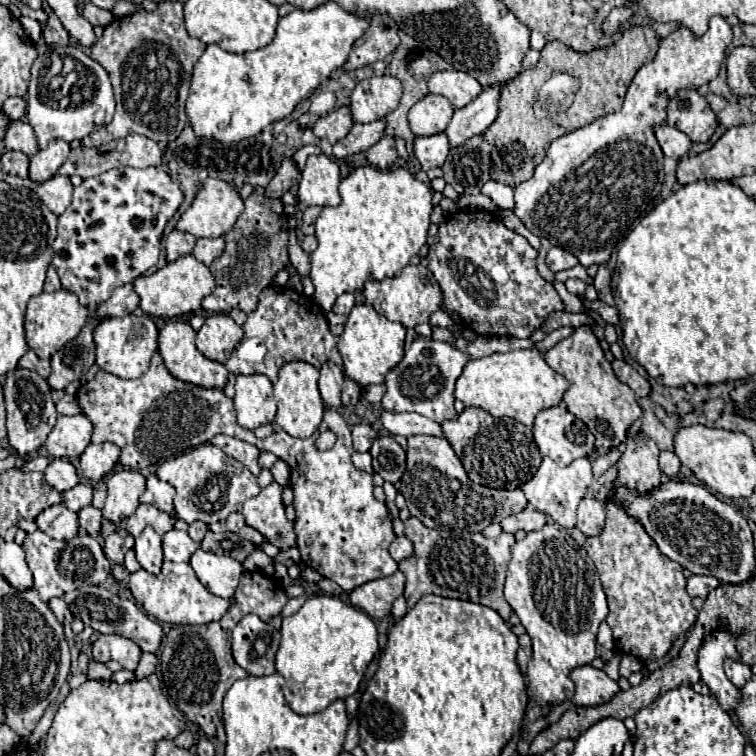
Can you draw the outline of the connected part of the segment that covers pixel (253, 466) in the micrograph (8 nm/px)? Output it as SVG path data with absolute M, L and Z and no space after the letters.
M215 436L215 440L211 440L213 444L217 444L227 456L243 462L245 468L249 468L255 476L259 476L261 468L257 466L257 458L261 454L261 450L253 444L247 444L239 438L231 438L231 436Z

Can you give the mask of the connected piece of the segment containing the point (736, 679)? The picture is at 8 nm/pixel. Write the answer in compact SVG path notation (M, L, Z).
M727 660L727 664L725 664L725 674L727 674L727 678L729 678L737 688L743 688L743 684L753 676L751 666L741 664L741 662L733 662L733 660Z

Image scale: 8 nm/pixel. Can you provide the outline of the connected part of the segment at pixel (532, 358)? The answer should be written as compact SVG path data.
M513 350L467 362L455 382L455 398L465 406L489 412L493 418L513 418L525 426L533 426L535 416L545 408L557 406L567 388L569 380L549 368L539 350Z

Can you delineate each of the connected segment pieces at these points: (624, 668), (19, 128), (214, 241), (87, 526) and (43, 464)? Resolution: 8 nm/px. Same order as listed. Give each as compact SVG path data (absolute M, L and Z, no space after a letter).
M623 656L623 660L621 660L621 676L631 676L633 672L639 672L641 670L641 666L643 666L643 662L641 660L637 660L637 658L633 658L633 656Z
M17 120L11 124L5 132L5 148L7 150L19 150L27 156L33 156L37 152L37 138L27 120Z
M197 238L193 256L205 266L211 266L211 262L223 254L223 248L225 248L223 238Z
M85 506L81 512L79 512L79 526L91 534L91 536L97 536L99 530L101 530L101 510L97 510L95 506Z
M37 456L37 458L33 458L33 460L27 460L27 462L21 466L21 470L23 470L23 472L31 472L31 470L43 472L43 470L47 468L47 464L49 464L49 460L47 460L45 456Z

